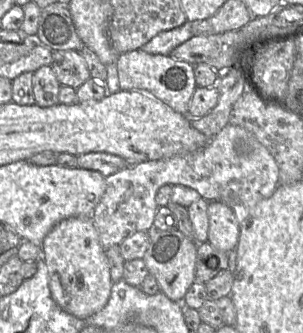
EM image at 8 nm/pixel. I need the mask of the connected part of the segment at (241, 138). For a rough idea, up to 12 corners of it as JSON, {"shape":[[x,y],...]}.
{"shape":[[227,124],[194,152],[105,177],[92,222],[106,251],[150,232],[164,185],[241,226],[278,187],[270,152]]}

